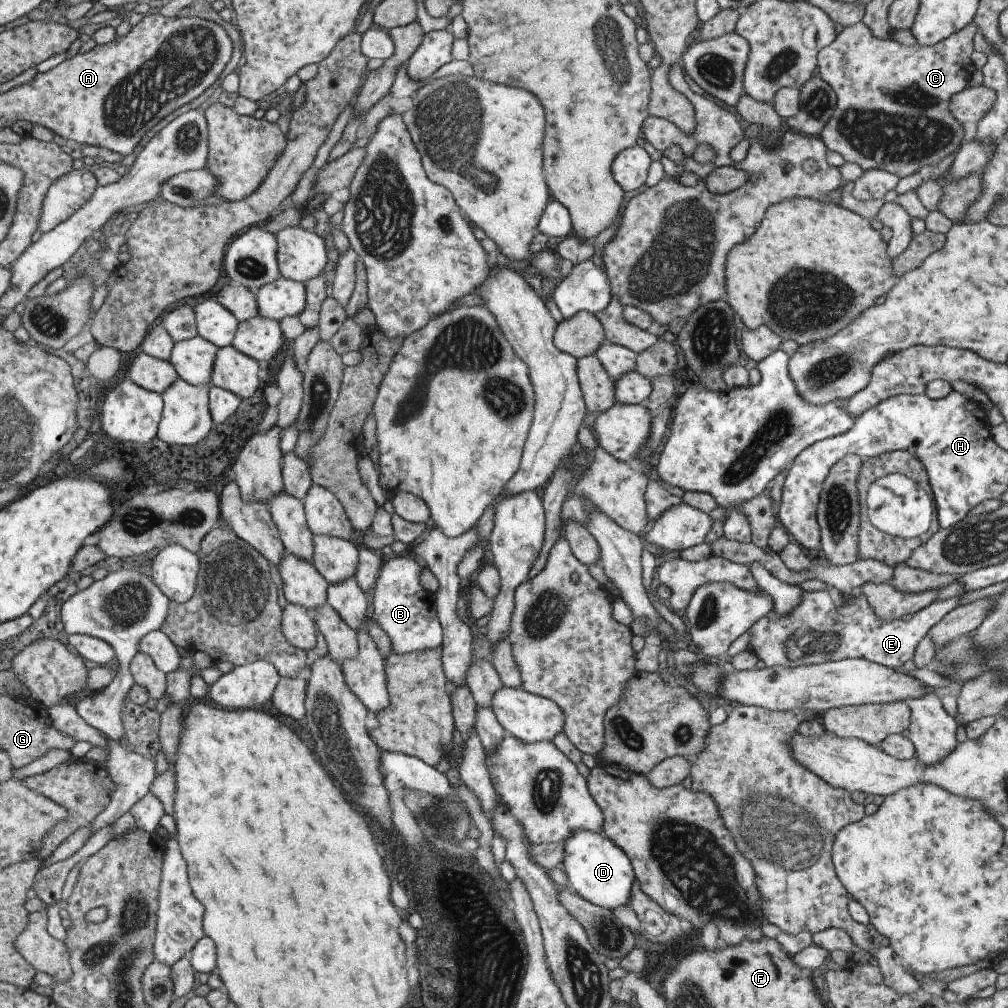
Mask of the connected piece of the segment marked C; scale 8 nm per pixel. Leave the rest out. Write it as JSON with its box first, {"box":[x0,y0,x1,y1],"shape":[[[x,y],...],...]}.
{"box":[816,22,977,179],"shape":[[[970,22],[961,30],[950,35],[948,38],[941,40],[938,44],[933,46],[919,46],[919,44],[912,46],[903,46],[890,38],[880,40],[878,37],[873,36],[873,32],[867,28],[865,24],[859,23],[847,26],[835,36],[835,39],[824,48],[821,48],[816,55],[816,70],[817,74],[823,82],[827,84],[835,94],[836,104],[832,111],[832,117],[823,126],[821,133],[819,134],[820,140],[825,144],[828,151],[833,151],[839,154],[844,162],[856,164],[863,170],[885,170],[889,174],[895,174],[899,179],[905,176],[914,175],[921,167],[927,166],[931,163],[939,163],[946,156],[953,154],[955,149],[961,148],[964,141],[964,129],[962,125],[951,116],[951,112],[947,110],[947,102],[949,102],[951,96],[963,91],[968,87],[970,77],[974,72],[974,66],[971,62],[970,54],[974,50],[972,48],[972,39],[975,33],[977,33],[977,27]]]}

